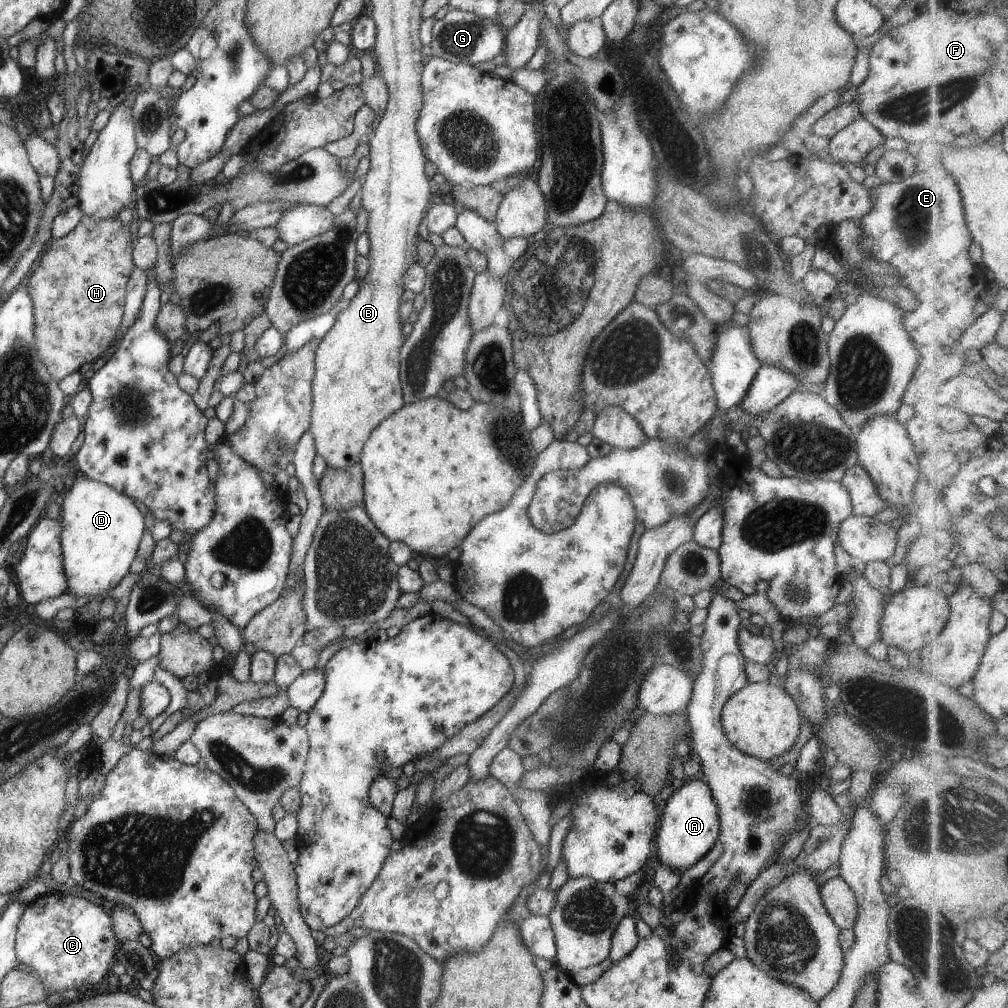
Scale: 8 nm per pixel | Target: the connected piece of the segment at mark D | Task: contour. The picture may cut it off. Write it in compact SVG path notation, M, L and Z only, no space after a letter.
M81 474L77 475L77 479L70 490L65 492L59 515L61 516L58 521L60 524L60 558L62 574L66 581L66 588L63 593L69 594L75 599L84 597L104 598L107 596L107 592L115 588L125 576L136 556L145 529L144 516L137 510L131 499L116 492L113 488L87 479Z

